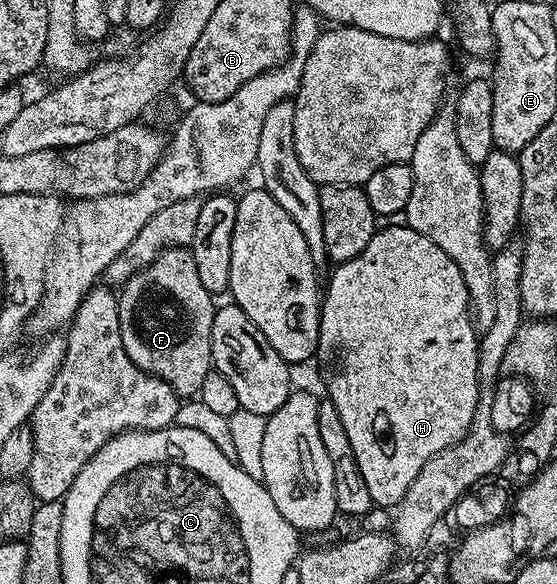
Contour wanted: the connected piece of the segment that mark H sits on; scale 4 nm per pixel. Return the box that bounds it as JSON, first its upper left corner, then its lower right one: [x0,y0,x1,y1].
[315,223,479,511]

